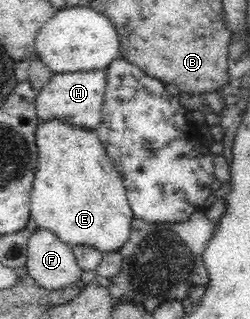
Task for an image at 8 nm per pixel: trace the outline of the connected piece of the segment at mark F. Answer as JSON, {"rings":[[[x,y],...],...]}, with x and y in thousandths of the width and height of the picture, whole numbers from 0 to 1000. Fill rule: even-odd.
{"rings":[[[144,712],[108,759],[108,853],[188,909],[240,909],[320,887],[332,850],[292,771],[256,762],[224,730]]]}

